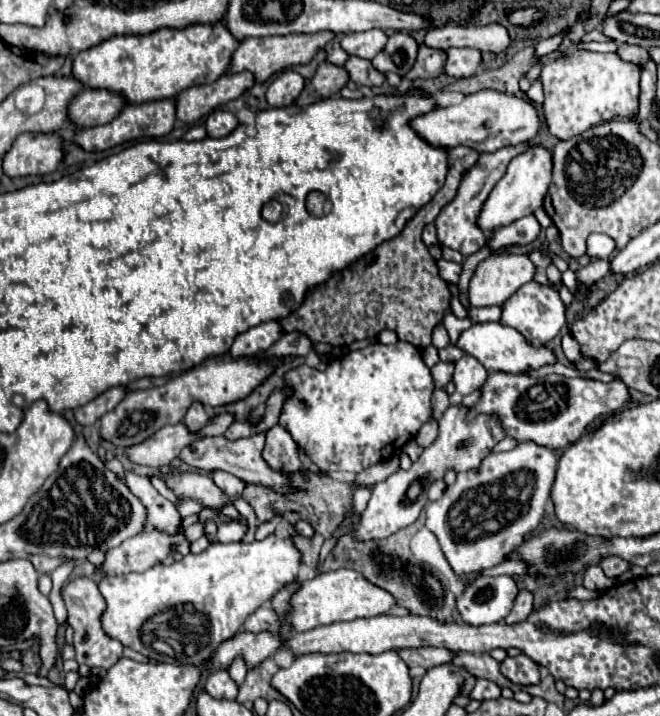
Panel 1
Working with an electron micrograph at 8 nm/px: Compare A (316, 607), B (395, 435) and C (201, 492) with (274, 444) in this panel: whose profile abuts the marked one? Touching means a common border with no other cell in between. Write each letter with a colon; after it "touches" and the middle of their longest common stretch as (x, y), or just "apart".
A: apart
B: touches (291, 436)
C: apart

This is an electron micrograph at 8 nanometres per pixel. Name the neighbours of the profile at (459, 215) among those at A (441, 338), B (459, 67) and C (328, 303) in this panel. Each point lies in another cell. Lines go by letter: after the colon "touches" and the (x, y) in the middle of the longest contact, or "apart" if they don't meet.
A: apart
B: apart
C: touches (457, 189)

